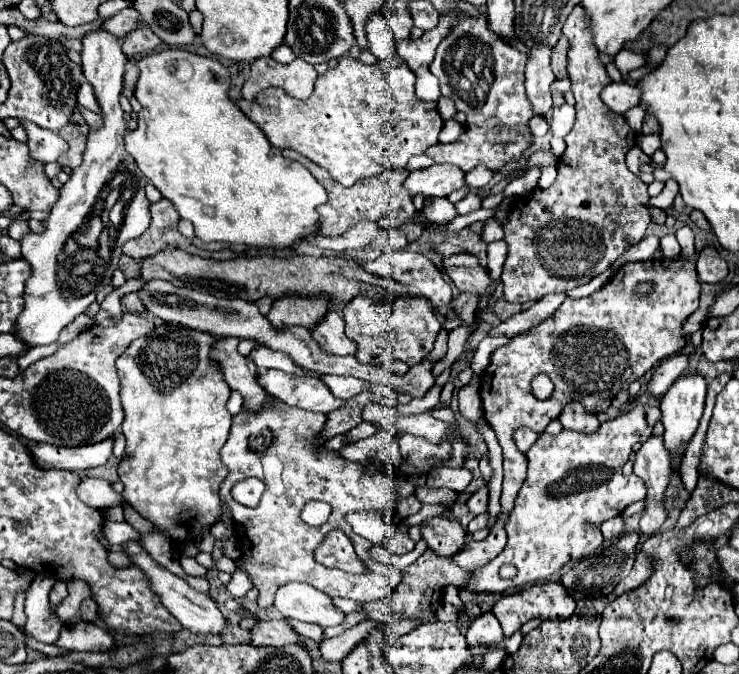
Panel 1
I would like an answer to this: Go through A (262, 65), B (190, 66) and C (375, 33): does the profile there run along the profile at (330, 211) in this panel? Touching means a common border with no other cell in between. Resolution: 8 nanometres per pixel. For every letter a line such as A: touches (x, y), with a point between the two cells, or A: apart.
A: apart
B: touches (314, 179)
C: apart

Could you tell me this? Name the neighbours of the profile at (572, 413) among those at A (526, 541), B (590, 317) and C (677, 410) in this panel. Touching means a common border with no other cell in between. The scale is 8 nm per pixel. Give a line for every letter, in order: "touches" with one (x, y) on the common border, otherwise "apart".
A: touches (581, 431)
B: touches (581, 406)
C: apart

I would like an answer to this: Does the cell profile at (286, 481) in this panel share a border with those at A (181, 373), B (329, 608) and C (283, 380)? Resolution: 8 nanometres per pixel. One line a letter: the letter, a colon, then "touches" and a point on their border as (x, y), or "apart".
A: touches (222, 462)
B: touches (304, 583)
C: touches (297, 407)

